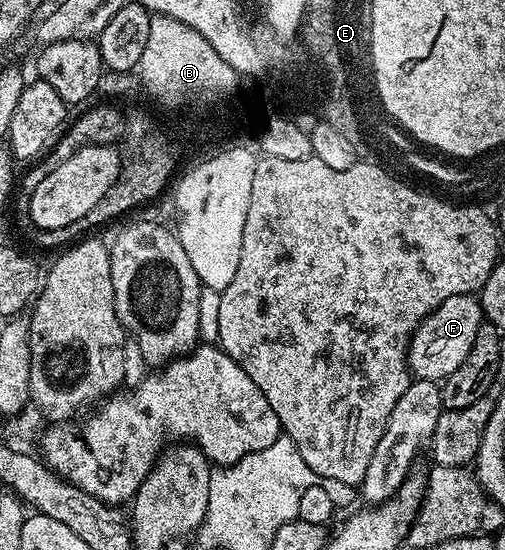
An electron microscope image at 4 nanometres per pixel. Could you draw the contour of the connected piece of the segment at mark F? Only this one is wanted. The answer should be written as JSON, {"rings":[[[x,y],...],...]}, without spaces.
{"rings":[[[474,294],[448,296],[448,300],[435,308],[410,337],[406,362],[410,366],[411,375],[436,383],[452,376],[452,372],[464,364],[468,352],[472,352],[472,344],[476,344],[476,332],[482,327],[483,321],[482,303]]]}

